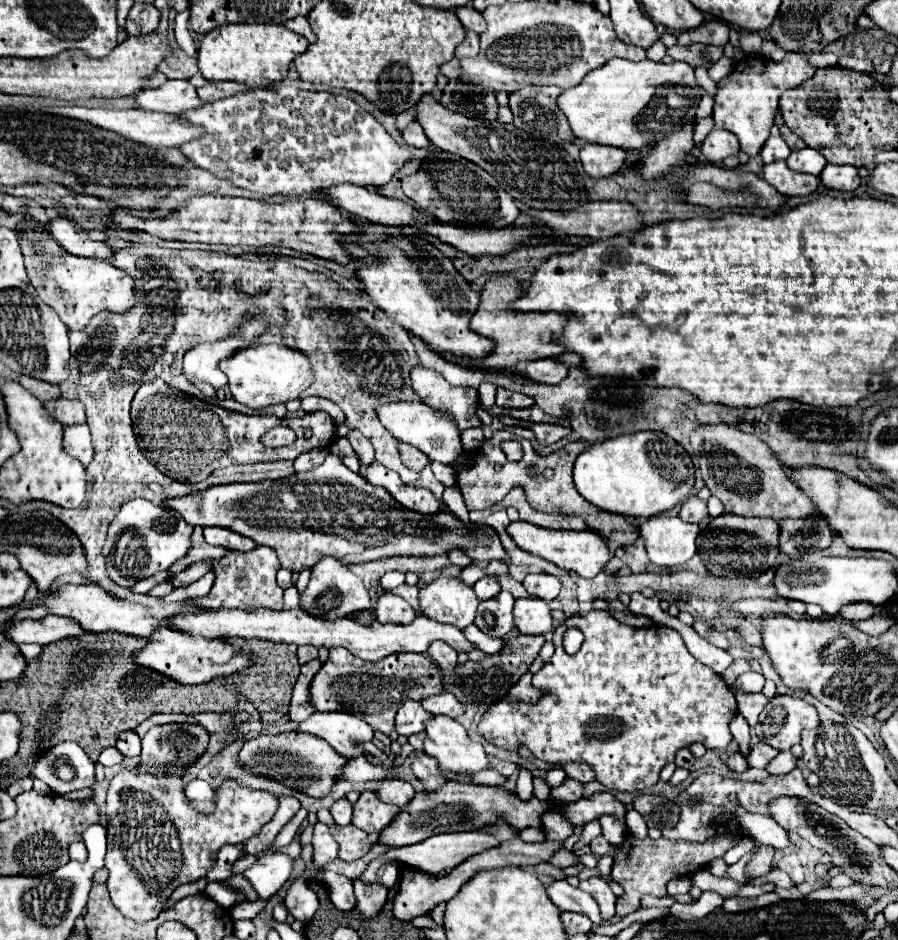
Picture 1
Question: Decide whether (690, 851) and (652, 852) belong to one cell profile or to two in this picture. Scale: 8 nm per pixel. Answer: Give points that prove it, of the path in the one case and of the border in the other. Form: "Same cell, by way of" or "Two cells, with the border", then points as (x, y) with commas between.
Same cell, by way of (671, 850)

